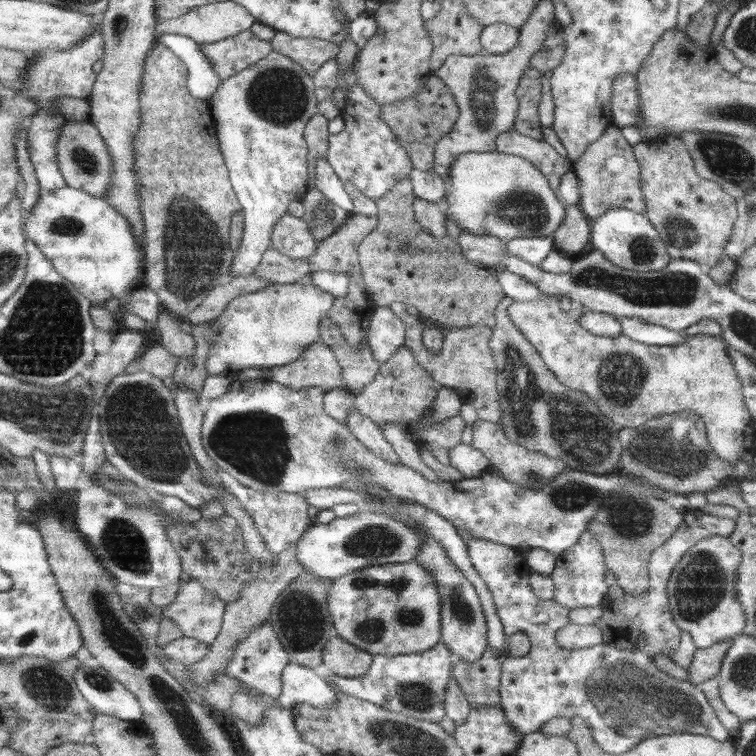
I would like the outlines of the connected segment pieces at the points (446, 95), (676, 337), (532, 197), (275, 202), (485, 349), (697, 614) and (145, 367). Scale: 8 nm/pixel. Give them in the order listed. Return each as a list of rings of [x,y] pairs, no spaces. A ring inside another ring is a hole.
[[[430,74],[424,84],[424,91],[420,91],[416,97],[381,105],[381,117],[396,135],[397,141],[402,144],[413,168],[428,171],[434,168],[436,143],[452,130],[459,117],[459,108],[450,94],[450,89],[440,81],[440,78]]]
[[[618,317],[617,319],[622,335],[642,344],[676,346],[686,338],[686,334],[681,331],[668,330],[663,326],[656,326],[637,318]]]
[[[468,152],[456,156],[449,166],[445,190],[448,208],[444,213],[461,230],[504,240],[548,237],[560,226],[565,215],[564,202],[550,188],[548,179],[521,157],[494,152]]]
[[[272,50],[268,57],[245,68],[231,78],[220,80],[216,93],[209,98],[210,112],[216,125],[220,153],[229,172],[229,179],[244,215],[243,237],[233,254],[231,276],[248,276],[260,264],[271,244],[274,225],[287,213],[292,201],[300,201],[307,193],[308,146],[304,131],[308,119],[319,112],[313,77],[298,63]]]
[[[395,302],[388,306],[405,324],[404,345],[410,348],[416,362],[423,366],[440,386],[454,389],[463,403],[470,403],[477,412],[478,418],[488,422],[499,422],[501,417],[500,395],[498,394],[496,371],[489,342],[491,328],[484,325],[465,326],[464,328],[446,328],[443,345],[438,354],[430,354],[424,346],[422,320],[419,316],[410,315],[406,305]]]
[[[708,536],[694,544],[676,564],[667,582],[671,615],[680,631],[689,633],[697,648],[705,649],[744,632],[745,612],[737,597],[736,583],[742,554],[729,538]]]
[[[162,345],[146,349],[145,352],[134,359],[127,367],[125,372],[132,374],[133,372],[146,371],[152,373],[156,378],[169,382],[173,376],[179,358],[168,352]]]

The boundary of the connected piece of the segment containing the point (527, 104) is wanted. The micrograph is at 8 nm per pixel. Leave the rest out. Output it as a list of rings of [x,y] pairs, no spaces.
[[[534,68],[525,70],[516,90],[517,117],[513,128],[520,134],[543,140],[541,122],[539,121],[539,104],[541,101],[541,80],[544,75]]]

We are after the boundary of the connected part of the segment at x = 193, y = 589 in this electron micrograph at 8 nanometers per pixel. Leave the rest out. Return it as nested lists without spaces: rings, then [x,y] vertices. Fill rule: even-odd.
[[[194,581],[179,583],[178,594],[174,602],[161,609],[163,616],[174,620],[180,628],[183,637],[196,638],[198,642],[210,646],[220,633],[226,603],[220,600],[212,591],[200,588]]]

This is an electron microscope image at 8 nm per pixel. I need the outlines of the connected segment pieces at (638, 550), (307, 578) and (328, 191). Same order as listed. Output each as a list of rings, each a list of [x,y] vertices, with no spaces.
[[[628,485],[622,494],[612,494],[600,502],[596,516],[588,522],[587,530],[600,543],[606,569],[614,573],[618,586],[624,593],[637,595],[649,587],[650,554],[657,546],[666,544],[672,538],[682,524],[682,517],[683,511],[668,506],[664,499],[652,494],[652,491],[639,491]]]
[[[304,572],[304,575],[281,589],[280,596],[272,606],[267,620],[270,621],[274,634],[288,653],[291,662],[312,669],[323,663],[324,645],[337,636],[332,615],[327,611],[327,594],[332,583],[332,579],[320,579]]]
[[[320,158],[315,164],[314,184],[326,198],[329,198],[336,206],[347,210],[349,213],[353,210],[353,200],[347,193],[343,182],[338,178],[331,165]]]

